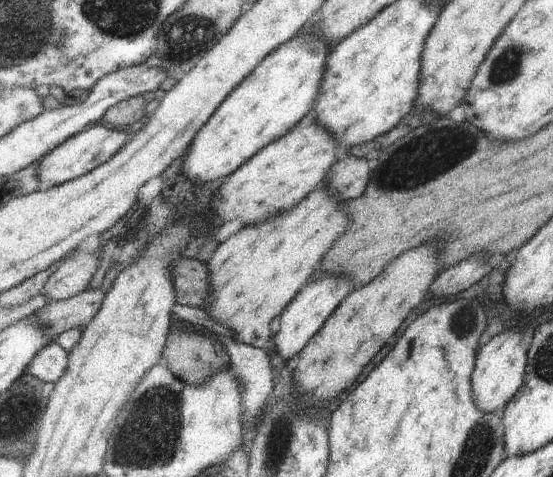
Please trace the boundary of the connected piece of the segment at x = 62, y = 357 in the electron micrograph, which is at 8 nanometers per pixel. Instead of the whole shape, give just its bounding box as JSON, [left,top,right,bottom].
[26,340,68,384]

